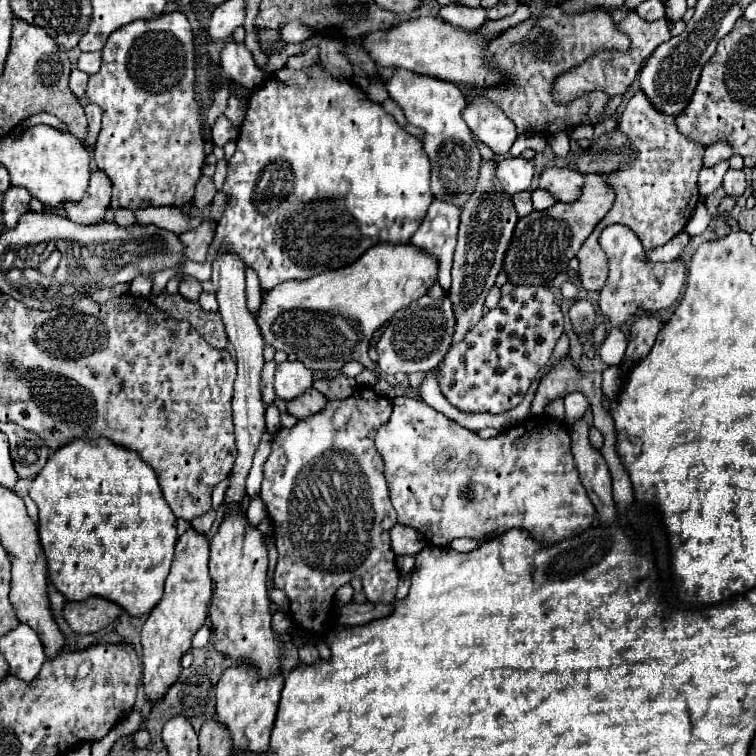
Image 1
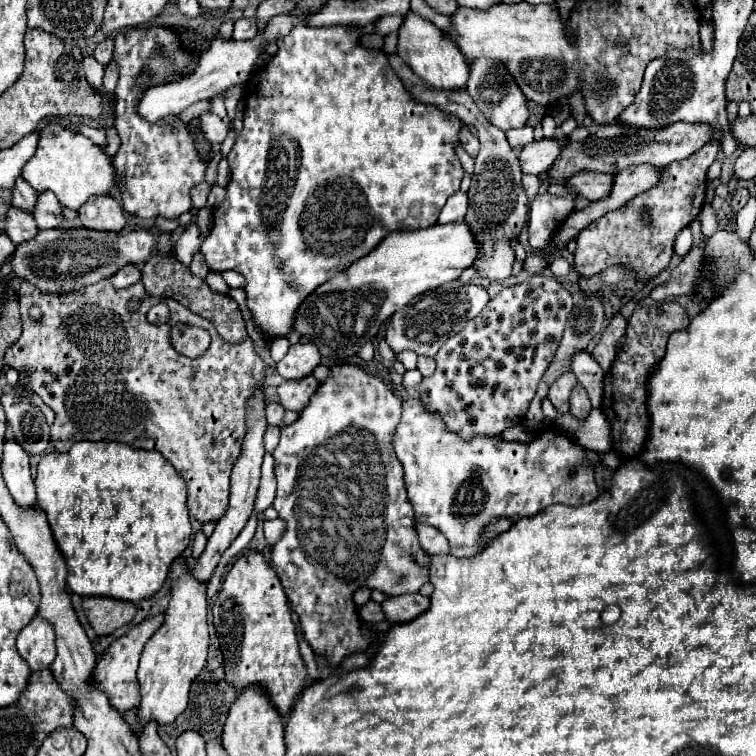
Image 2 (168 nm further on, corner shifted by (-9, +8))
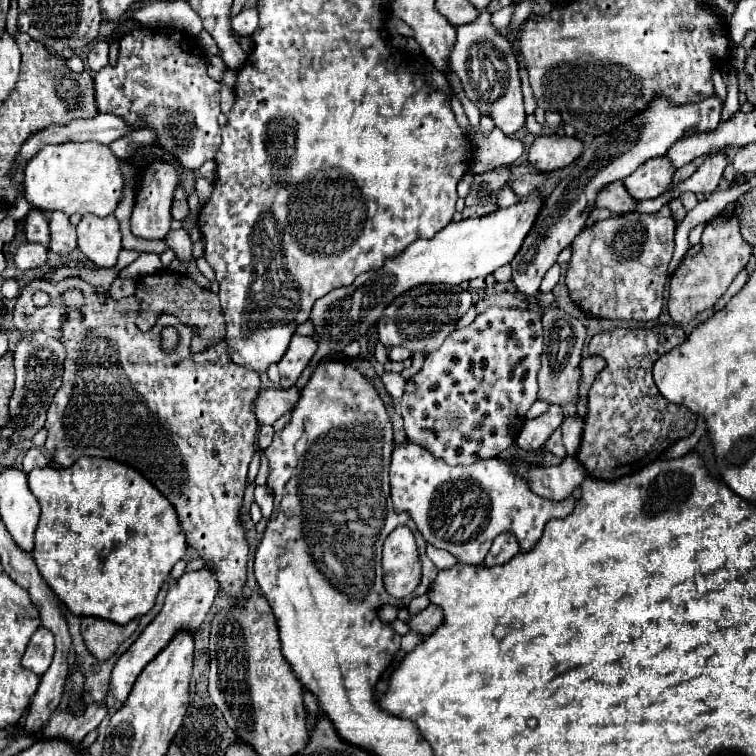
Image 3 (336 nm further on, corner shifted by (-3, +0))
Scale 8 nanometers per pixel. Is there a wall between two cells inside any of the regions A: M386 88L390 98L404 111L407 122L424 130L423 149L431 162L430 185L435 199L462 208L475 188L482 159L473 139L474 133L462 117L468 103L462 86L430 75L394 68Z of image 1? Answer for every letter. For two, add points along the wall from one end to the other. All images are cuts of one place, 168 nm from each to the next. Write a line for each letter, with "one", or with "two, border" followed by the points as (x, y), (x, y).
A: one

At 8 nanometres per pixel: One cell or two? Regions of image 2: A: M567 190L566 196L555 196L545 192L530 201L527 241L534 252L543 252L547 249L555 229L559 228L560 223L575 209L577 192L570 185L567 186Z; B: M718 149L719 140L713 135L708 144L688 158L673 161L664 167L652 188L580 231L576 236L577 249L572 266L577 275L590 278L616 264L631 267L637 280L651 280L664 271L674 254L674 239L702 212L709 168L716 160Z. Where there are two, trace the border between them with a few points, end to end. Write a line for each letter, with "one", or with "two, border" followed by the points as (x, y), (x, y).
A: one
B: one

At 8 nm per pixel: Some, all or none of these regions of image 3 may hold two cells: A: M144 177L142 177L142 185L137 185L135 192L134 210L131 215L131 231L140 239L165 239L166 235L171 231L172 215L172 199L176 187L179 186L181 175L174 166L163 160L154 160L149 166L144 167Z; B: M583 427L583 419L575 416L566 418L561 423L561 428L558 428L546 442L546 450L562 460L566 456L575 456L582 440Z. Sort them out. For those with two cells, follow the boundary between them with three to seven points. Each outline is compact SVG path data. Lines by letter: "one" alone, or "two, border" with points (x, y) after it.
A: one
B: two, border (561, 428), (562, 443), (567, 455)

